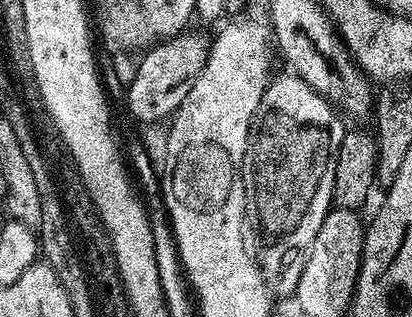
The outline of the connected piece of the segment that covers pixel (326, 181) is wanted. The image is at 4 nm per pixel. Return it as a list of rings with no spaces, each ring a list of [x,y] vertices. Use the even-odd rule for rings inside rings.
[[[285,73],[271,78],[266,85],[264,97],[254,118],[250,120],[250,140],[246,146],[246,156],[242,166],[242,180],[246,186],[246,197],[252,208],[252,215],[258,218],[258,227],[262,230],[262,244],[256,247],[256,262],[266,278],[266,286],[275,296],[293,296],[298,288],[300,273],[324,217],[332,210],[334,201],[334,181],[336,179],[336,157],[340,141],[346,136],[347,124],[342,124],[343,116],[333,103],[329,103],[312,85],[308,85],[299,75]]]

